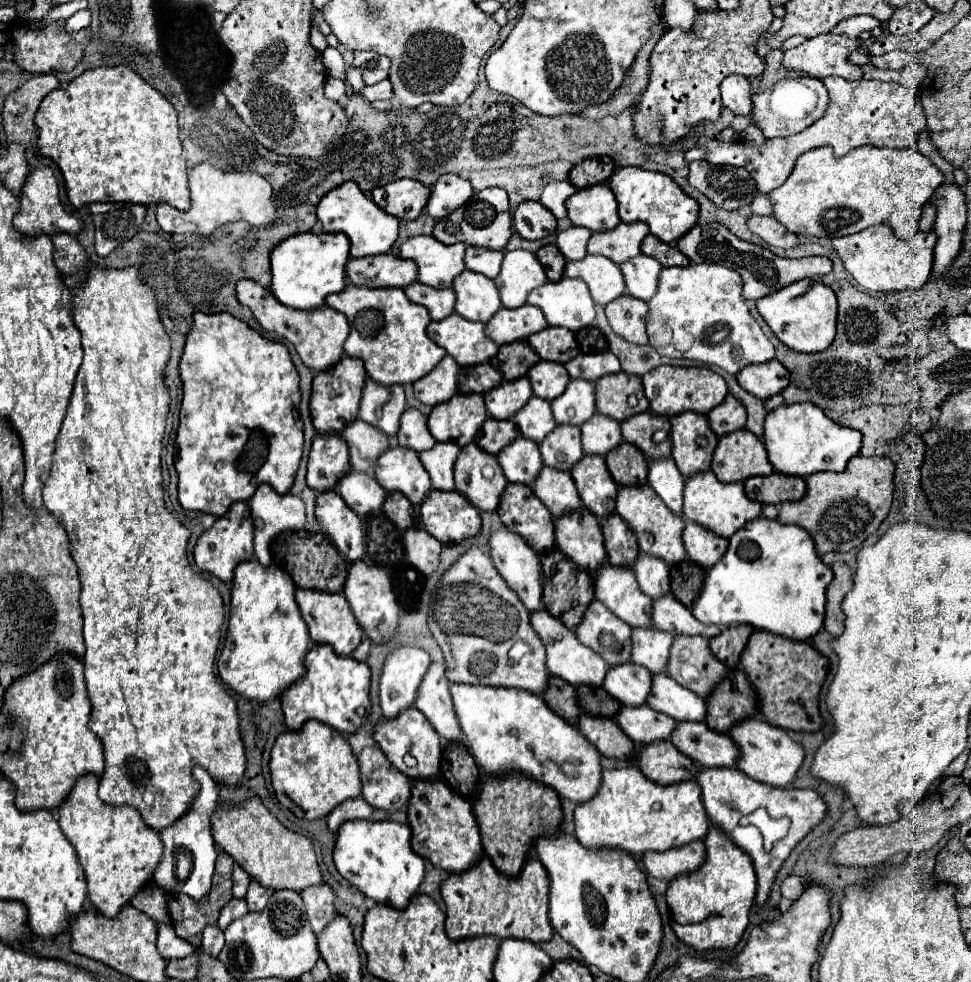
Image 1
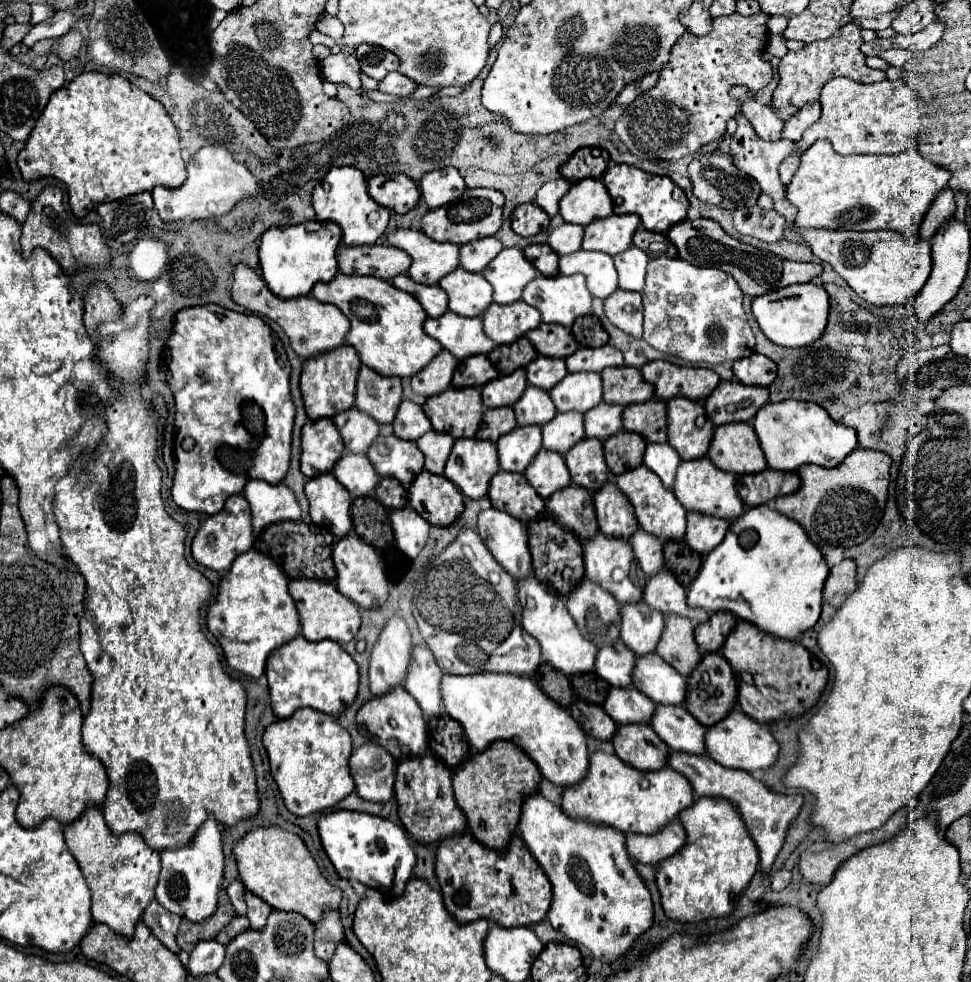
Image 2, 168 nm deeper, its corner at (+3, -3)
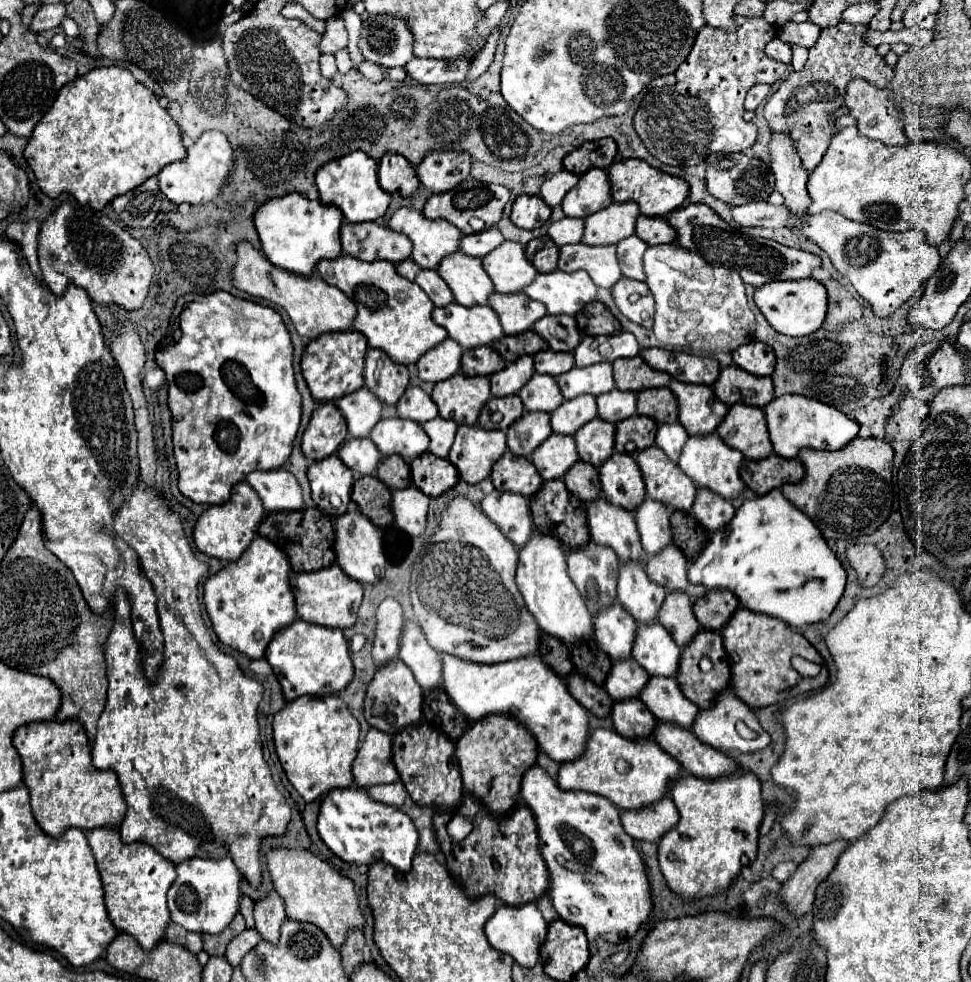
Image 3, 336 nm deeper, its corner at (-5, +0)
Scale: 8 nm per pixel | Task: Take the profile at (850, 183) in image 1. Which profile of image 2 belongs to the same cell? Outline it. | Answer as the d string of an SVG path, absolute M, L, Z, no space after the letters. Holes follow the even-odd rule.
M823 138L801 156L801 166L787 186L787 198L799 210L795 218L799 228L897 230L917 240L923 216L937 194L947 188L949 178L949 170L929 162L915 148L893 156L841 156Z

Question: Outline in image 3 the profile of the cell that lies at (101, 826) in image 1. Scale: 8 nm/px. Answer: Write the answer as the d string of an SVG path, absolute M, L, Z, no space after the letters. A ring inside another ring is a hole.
M115 827L91 829L85 831L85 837L103 879L109 919L119 931L135 937L145 951L151 951L155 943L165 937L165 927L171 921L167 909L167 891L177 875L175 865L169 863L169 859L165 859L163 855L157 855L157 851L153 851L153 847L149 847L147 843L137 841L125 845L119 839L119 831Z

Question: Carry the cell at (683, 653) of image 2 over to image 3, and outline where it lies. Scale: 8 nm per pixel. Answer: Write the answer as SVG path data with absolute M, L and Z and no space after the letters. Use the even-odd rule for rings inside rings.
M669 593L665 597L665 603L659 611L657 619L673 637L673 641L683 649L687 647L695 635L701 631L701 625L697 623L697 617L693 615L693 601L685 593Z

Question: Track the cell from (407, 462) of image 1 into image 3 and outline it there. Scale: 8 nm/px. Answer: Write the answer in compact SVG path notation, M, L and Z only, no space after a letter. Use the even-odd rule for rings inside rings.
M397 417L381 419L381 423L373 427L369 439L379 447L381 455L401 455L409 465L429 449L429 437L423 427L419 423Z

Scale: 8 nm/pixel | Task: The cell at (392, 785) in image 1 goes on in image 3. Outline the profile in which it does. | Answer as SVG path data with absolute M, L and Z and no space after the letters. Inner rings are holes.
M371 729L353 761L353 777L359 787L387 785L399 779L391 761L391 735Z

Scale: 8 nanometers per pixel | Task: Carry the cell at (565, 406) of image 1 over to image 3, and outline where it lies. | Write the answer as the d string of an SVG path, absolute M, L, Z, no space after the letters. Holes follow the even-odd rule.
M595 363L589 367L573 367L565 375L557 377L557 385L565 399L575 399L579 395L601 395L615 389L615 379L611 363Z

